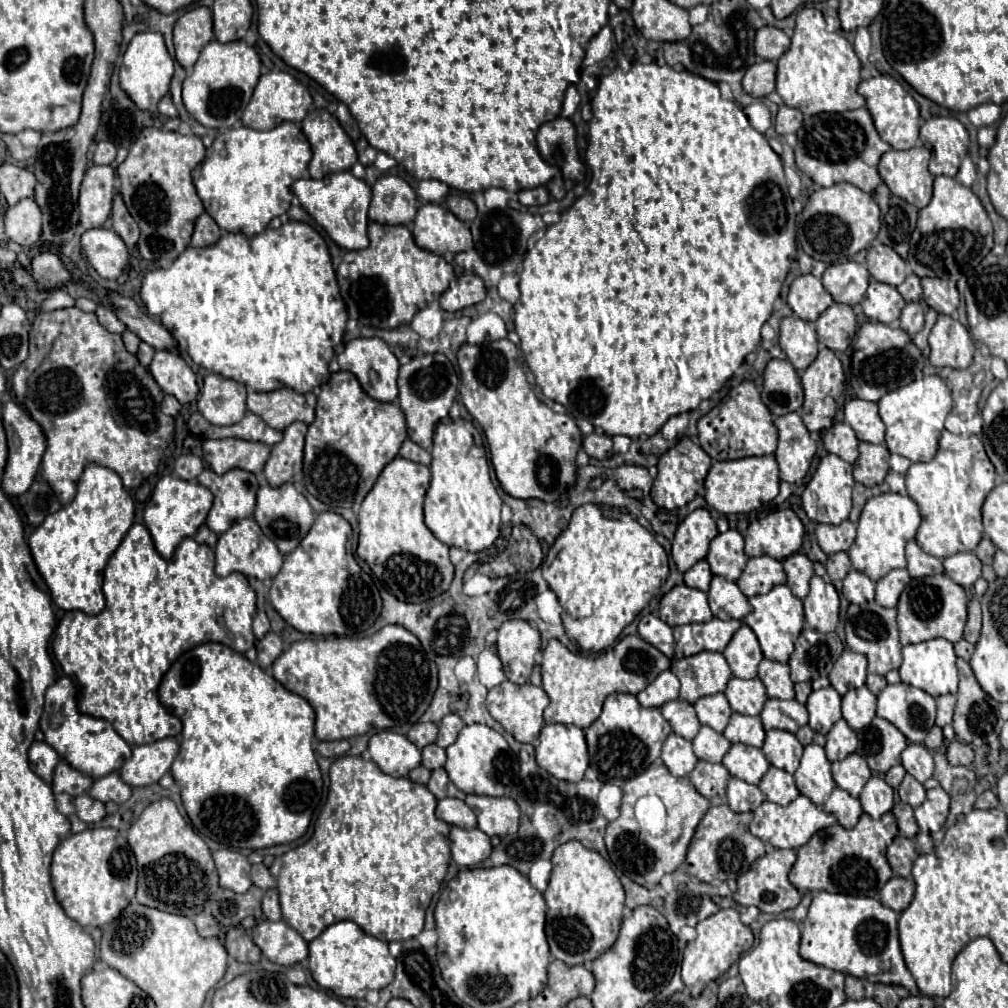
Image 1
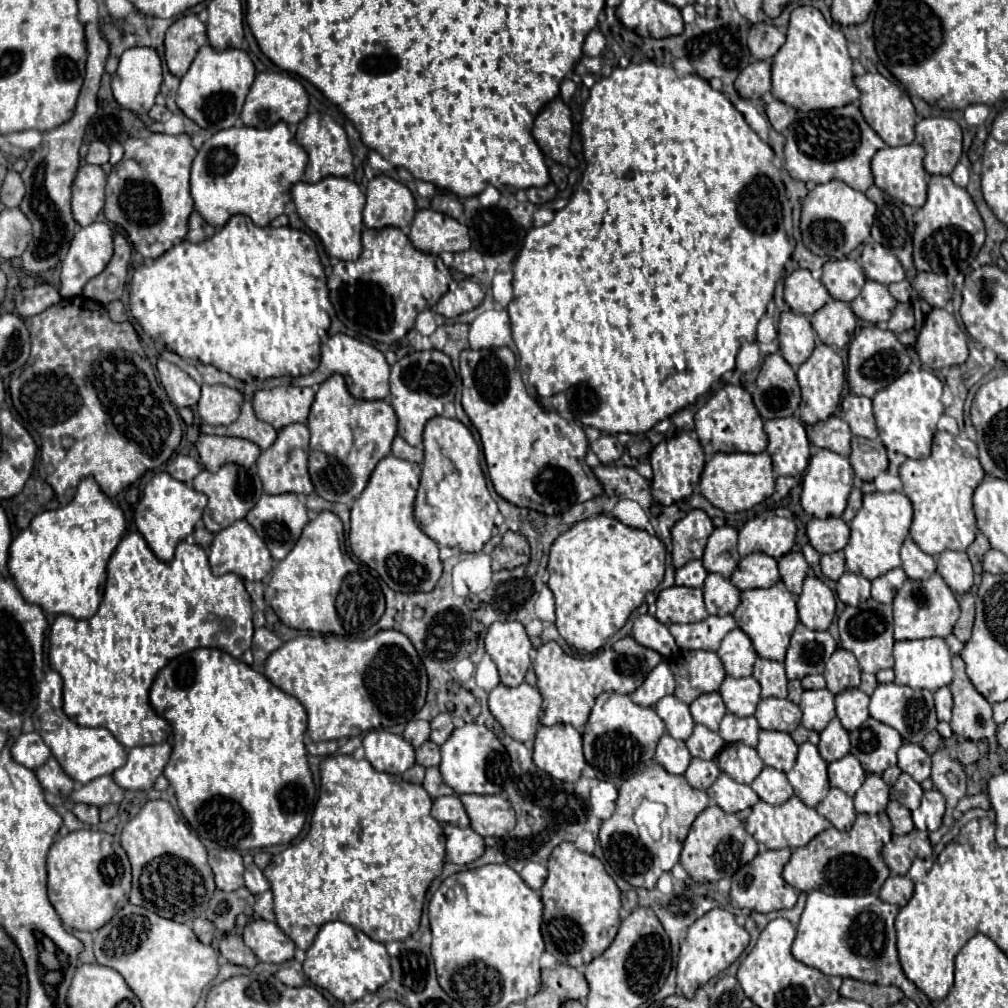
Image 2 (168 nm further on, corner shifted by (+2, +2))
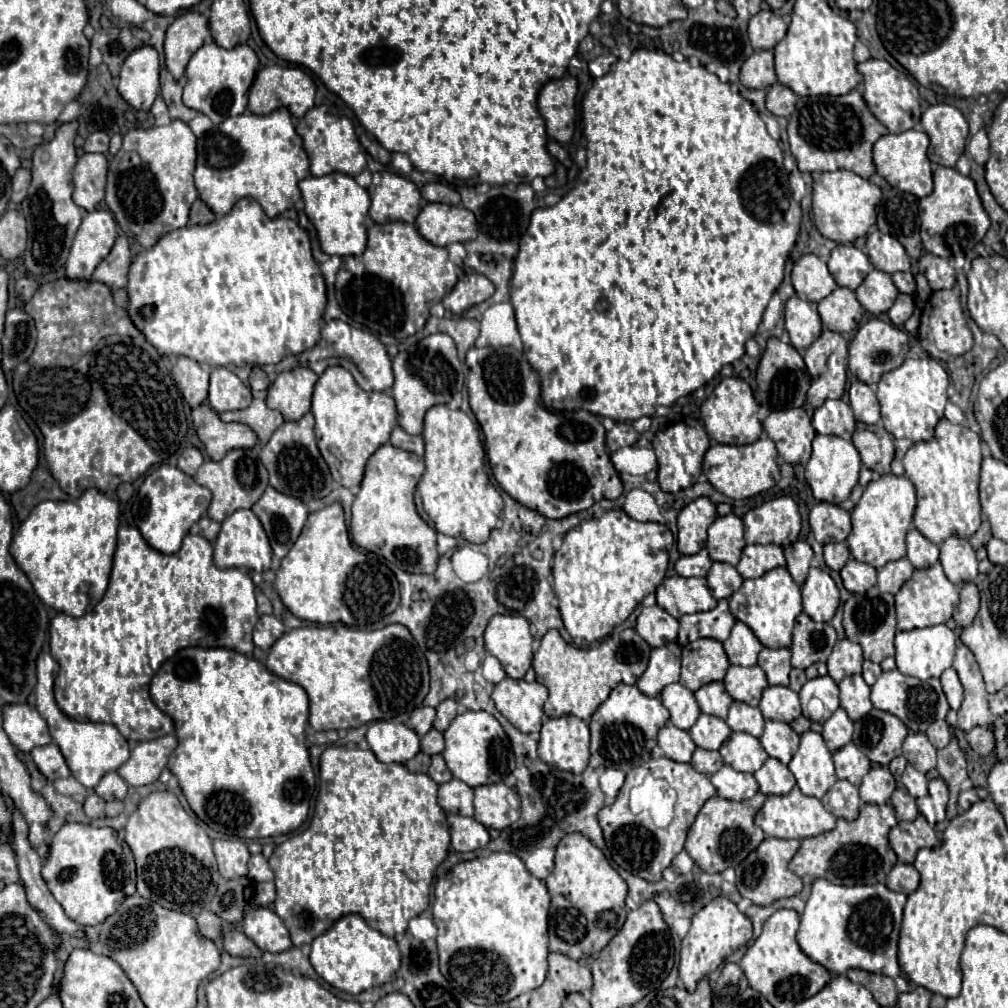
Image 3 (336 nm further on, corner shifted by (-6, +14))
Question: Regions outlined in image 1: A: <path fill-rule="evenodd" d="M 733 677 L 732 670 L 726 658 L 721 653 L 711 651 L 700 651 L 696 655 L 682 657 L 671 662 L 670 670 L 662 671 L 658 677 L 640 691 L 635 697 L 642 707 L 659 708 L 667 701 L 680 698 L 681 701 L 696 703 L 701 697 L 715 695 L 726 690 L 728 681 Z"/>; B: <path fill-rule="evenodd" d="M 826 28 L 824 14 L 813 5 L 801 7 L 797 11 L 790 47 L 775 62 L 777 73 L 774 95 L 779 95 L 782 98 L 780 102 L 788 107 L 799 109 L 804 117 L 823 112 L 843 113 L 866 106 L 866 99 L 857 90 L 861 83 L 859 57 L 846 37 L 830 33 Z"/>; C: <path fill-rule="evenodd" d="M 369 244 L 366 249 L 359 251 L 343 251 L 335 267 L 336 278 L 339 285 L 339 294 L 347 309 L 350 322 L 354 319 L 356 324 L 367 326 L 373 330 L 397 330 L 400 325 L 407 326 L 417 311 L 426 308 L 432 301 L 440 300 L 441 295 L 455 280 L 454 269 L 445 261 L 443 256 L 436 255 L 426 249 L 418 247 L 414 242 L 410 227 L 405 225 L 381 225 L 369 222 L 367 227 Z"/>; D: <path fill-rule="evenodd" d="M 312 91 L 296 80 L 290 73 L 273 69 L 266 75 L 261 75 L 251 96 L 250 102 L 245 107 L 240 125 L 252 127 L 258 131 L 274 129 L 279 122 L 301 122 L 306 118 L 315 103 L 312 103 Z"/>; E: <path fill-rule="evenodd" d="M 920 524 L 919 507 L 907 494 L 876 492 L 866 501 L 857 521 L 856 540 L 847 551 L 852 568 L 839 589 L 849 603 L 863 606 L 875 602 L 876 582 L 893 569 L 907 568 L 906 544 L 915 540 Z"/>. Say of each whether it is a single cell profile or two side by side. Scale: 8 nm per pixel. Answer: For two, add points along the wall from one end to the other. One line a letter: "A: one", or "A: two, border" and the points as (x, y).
A: two, border (669, 670), (675, 674), (679, 681), (679, 697)
B: one
C: one
D: one
E: two, border (852, 568), (863, 572), (875, 582)

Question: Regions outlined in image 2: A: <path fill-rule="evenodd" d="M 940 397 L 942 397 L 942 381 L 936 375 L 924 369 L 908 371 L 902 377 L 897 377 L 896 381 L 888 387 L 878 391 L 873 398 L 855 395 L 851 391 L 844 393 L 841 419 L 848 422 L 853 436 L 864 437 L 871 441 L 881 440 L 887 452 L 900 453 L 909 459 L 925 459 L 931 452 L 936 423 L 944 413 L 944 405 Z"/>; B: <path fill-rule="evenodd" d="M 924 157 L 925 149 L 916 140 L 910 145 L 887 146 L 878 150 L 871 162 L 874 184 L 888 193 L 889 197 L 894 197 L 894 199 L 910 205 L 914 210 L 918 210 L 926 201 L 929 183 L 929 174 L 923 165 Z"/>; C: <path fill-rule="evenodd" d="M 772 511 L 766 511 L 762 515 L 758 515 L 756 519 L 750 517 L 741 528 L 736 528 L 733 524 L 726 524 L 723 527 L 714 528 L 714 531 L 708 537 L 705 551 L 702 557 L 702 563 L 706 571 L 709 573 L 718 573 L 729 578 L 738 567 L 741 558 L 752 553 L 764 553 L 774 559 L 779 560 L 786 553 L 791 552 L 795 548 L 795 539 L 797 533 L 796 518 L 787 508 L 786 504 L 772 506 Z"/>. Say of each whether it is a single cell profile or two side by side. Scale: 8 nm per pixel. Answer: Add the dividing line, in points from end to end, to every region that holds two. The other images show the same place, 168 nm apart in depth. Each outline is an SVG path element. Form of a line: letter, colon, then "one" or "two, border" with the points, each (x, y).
A: two, border (871, 398), (872, 412), (879, 439)
B: one
C: two, border (738, 529), (736, 548), (740, 558)

